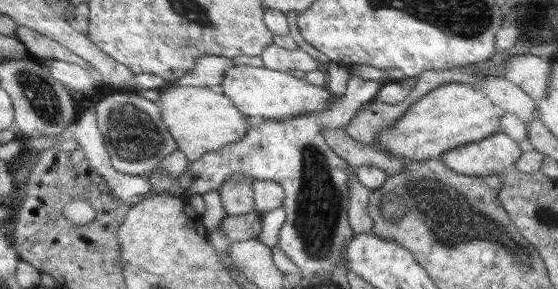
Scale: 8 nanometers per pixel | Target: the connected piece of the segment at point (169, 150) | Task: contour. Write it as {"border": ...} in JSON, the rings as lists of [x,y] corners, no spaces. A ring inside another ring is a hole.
{"border":[[[117,92],[100,99],[95,110],[98,129],[102,134],[112,167],[123,174],[150,176],[159,168],[161,160],[179,150],[178,144],[160,115],[154,101],[134,92]]]}

